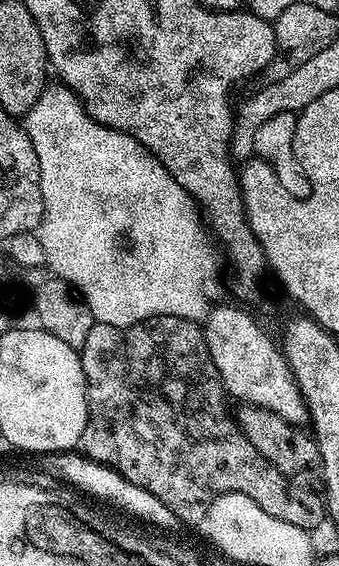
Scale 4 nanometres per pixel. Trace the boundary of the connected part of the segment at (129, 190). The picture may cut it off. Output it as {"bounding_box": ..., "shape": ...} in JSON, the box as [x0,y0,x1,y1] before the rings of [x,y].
{"bounding_box":[22,84,224,326],"shape":[[[63,84],[45,86],[42,96],[38,96],[34,108],[30,108],[28,113],[23,115],[22,125],[32,143],[35,144],[38,156],[40,191],[44,201],[44,218],[40,221],[38,233],[42,240],[42,248],[46,251],[44,266],[52,269],[49,271],[55,277],[68,283],[69,287],[88,305],[93,319],[102,324],[133,326],[148,318],[158,316],[178,316],[197,324],[203,323],[213,307],[223,299],[220,298],[224,294],[224,286],[220,283],[221,255],[214,245],[213,235],[206,229],[205,219],[202,217],[195,199],[188,195],[186,188],[182,188],[182,184],[178,184],[178,180],[174,180],[174,176],[170,176],[167,168],[137,138],[131,138],[130,135],[123,134],[122,131],[115,130],[112,126],[104,126],[103,123],[93,118],[84,103],[81,102],[80,97],[69,86]]]}

